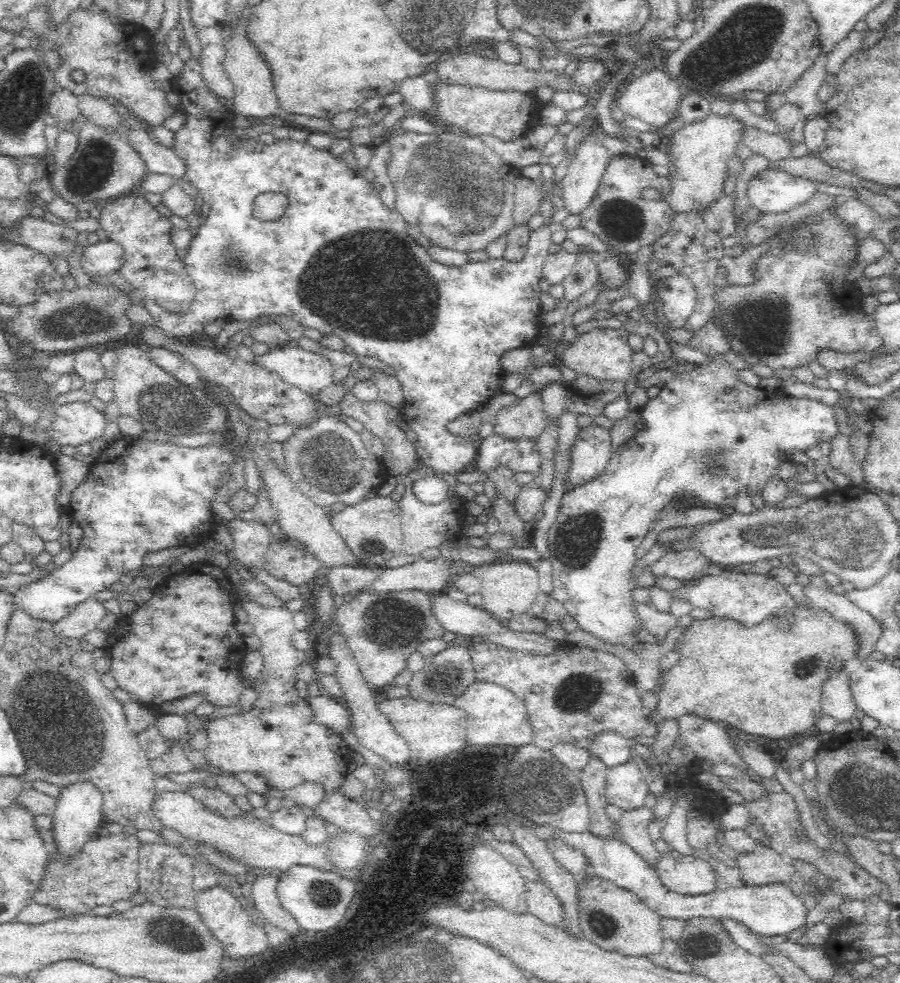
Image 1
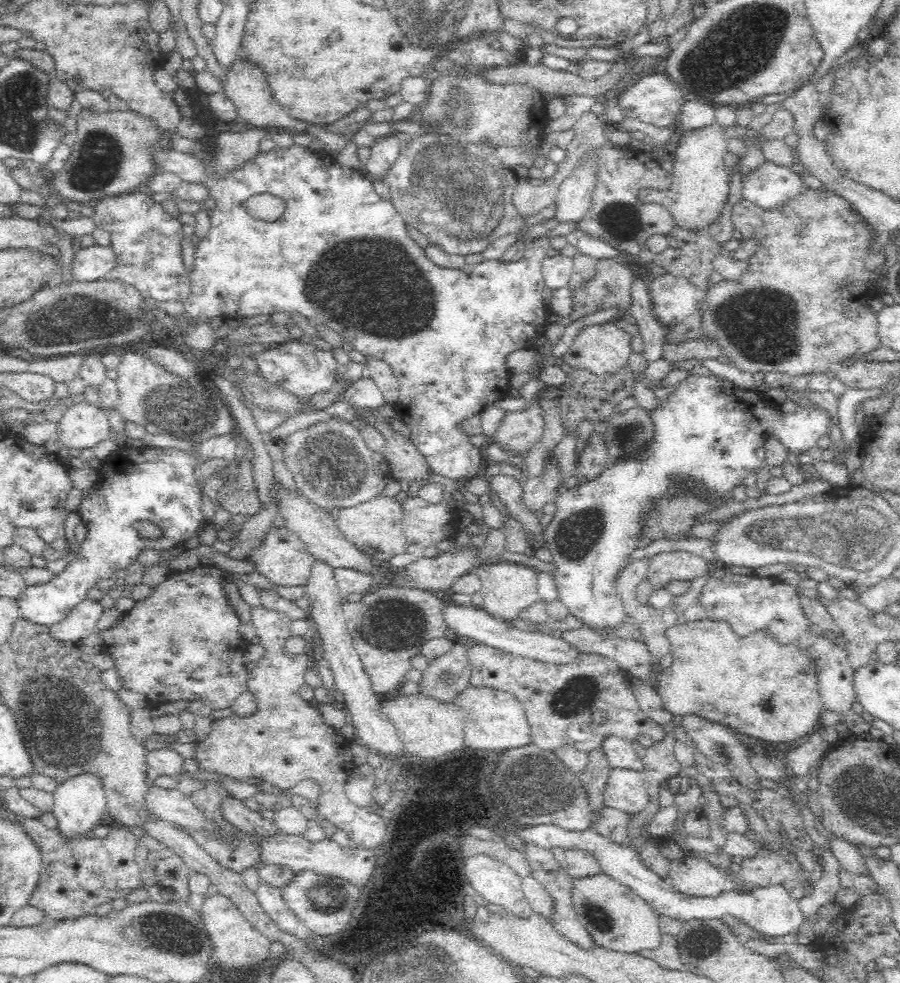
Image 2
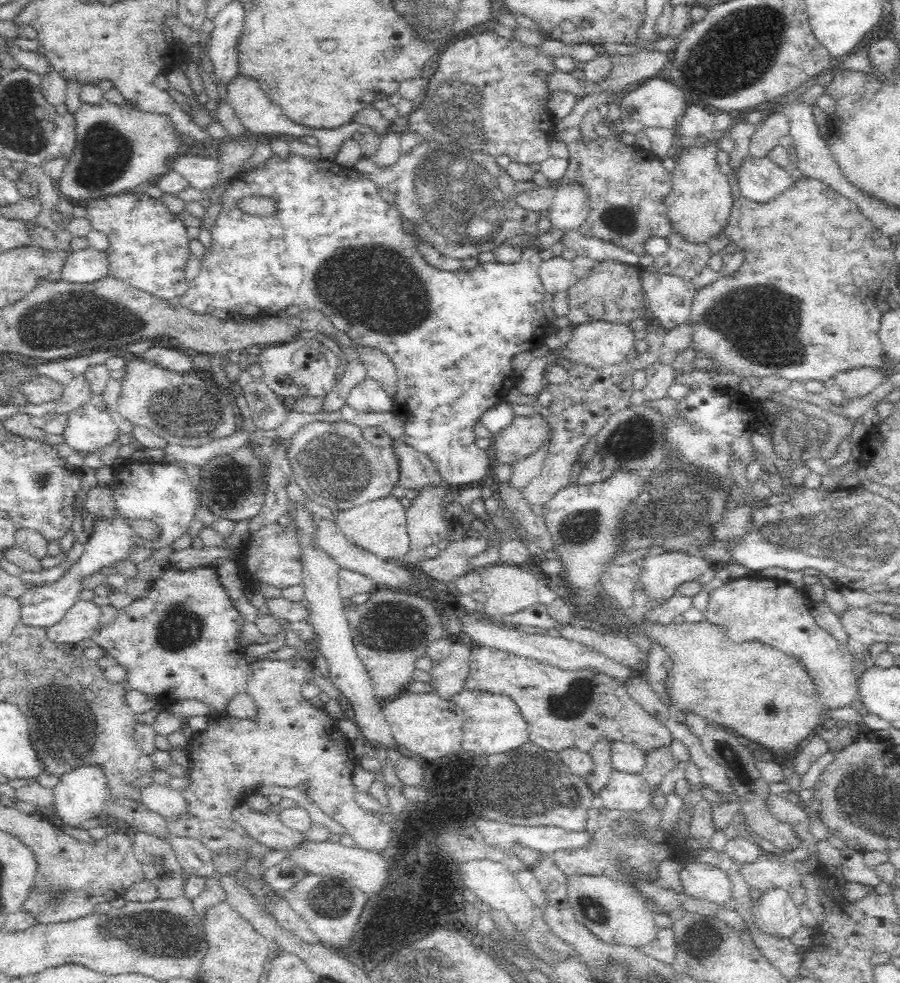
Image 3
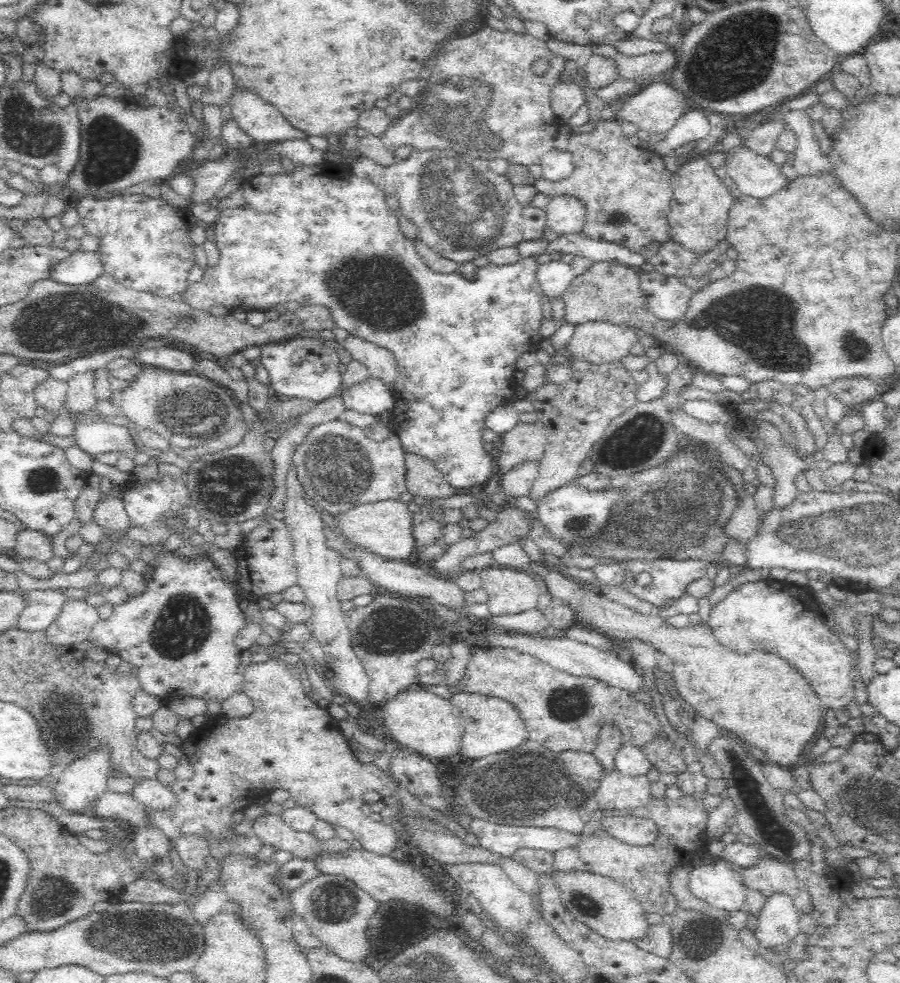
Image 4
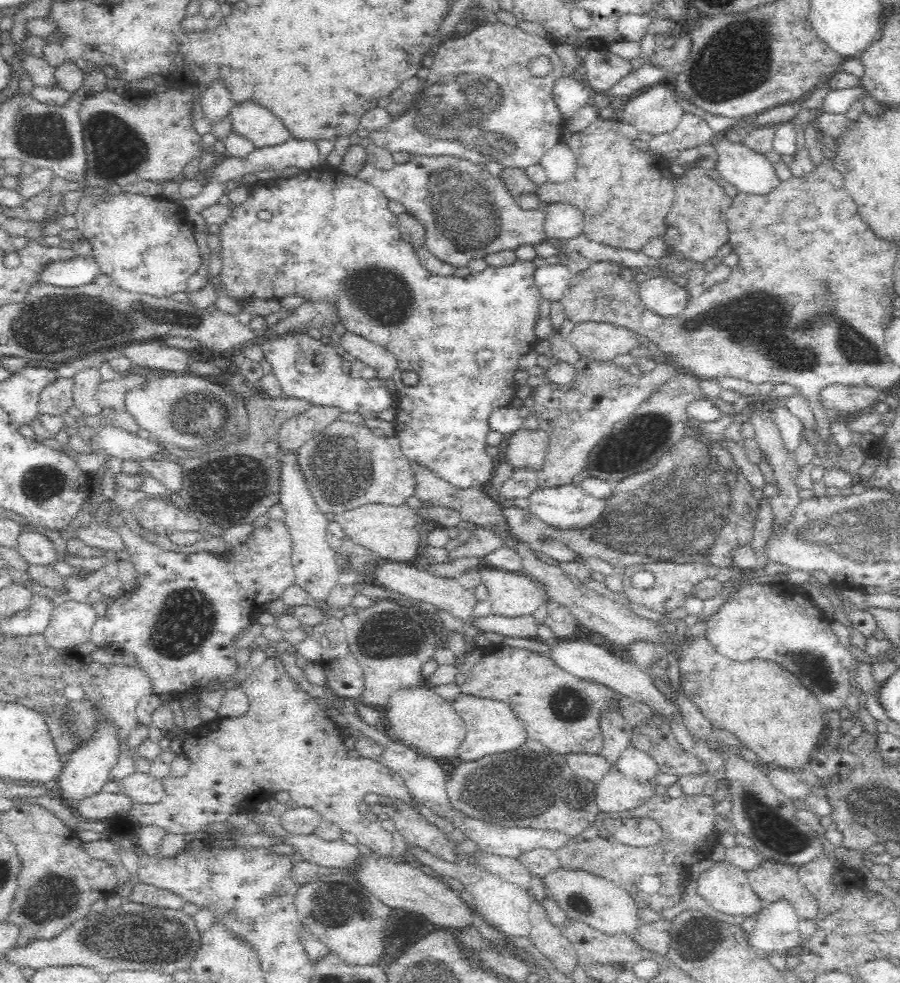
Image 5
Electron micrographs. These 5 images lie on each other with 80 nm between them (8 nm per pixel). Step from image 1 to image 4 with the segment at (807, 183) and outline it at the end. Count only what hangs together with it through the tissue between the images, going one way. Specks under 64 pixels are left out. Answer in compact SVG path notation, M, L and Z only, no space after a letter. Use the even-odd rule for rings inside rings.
M745 144L726 150L724 156L726 175L734 181L742 195L766 198L788 184L780 166L769 157L756 154Z

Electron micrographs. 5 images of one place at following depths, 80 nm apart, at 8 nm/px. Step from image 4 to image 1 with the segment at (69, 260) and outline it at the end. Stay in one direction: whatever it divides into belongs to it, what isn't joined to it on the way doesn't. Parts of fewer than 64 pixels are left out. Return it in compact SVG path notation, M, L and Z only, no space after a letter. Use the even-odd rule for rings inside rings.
M108 238L95 244L85 245L79 261L80 270L88 278L105 277L121 266L123 250Z

